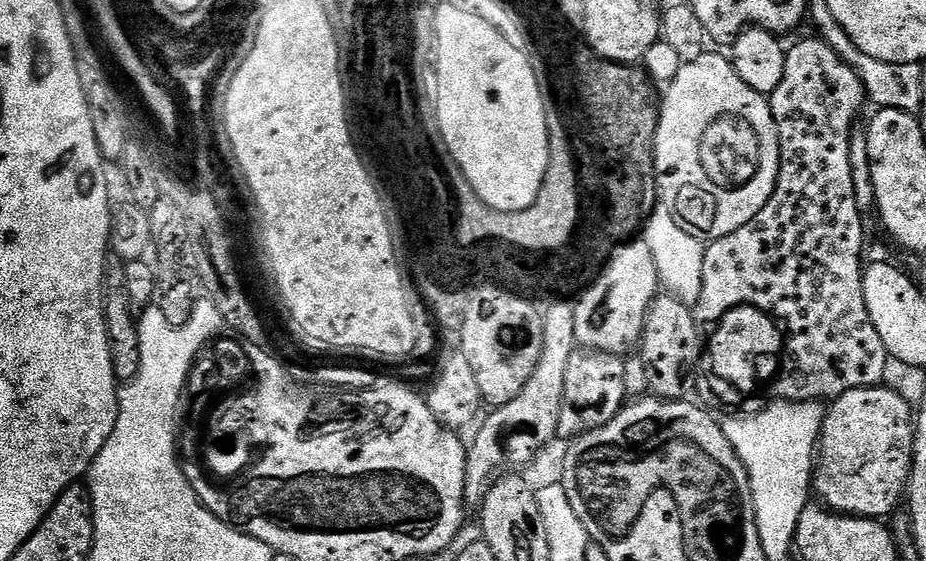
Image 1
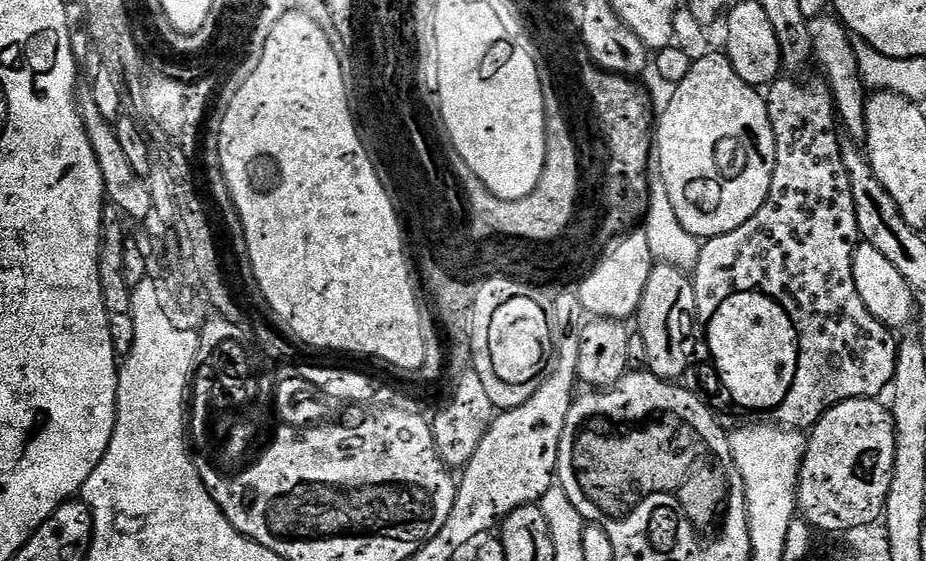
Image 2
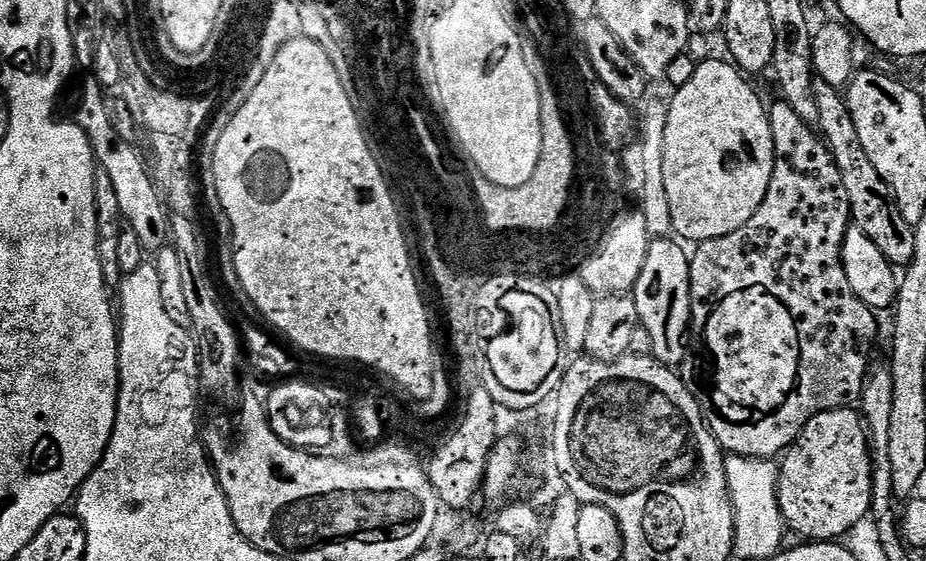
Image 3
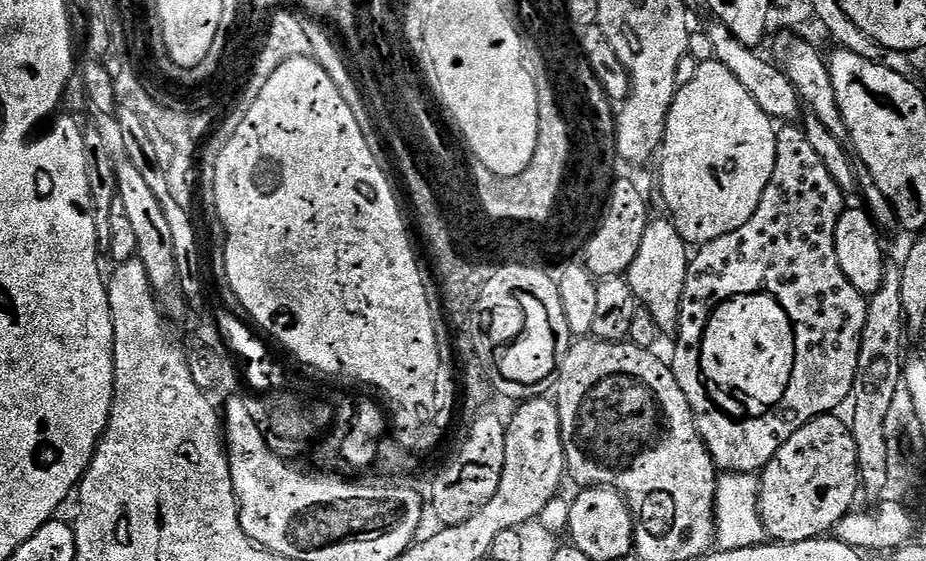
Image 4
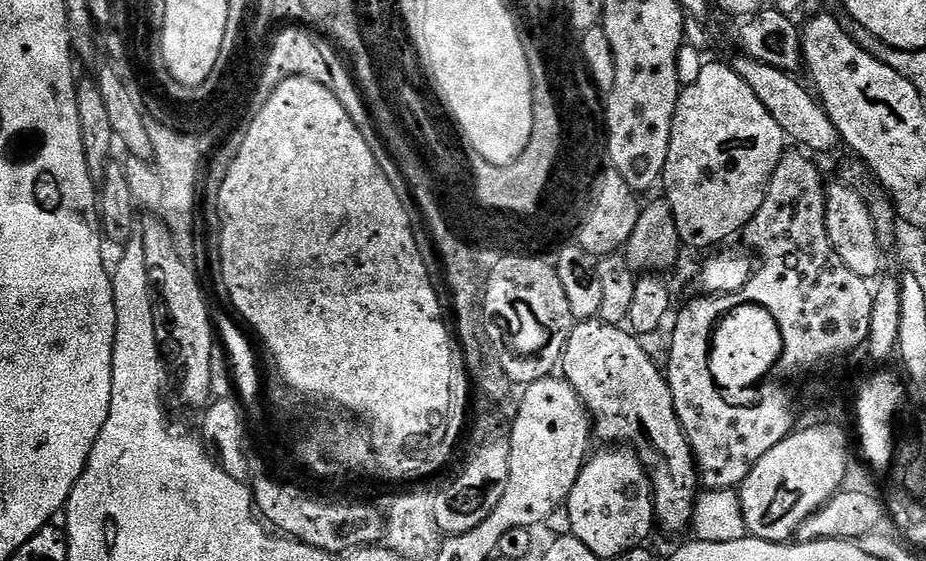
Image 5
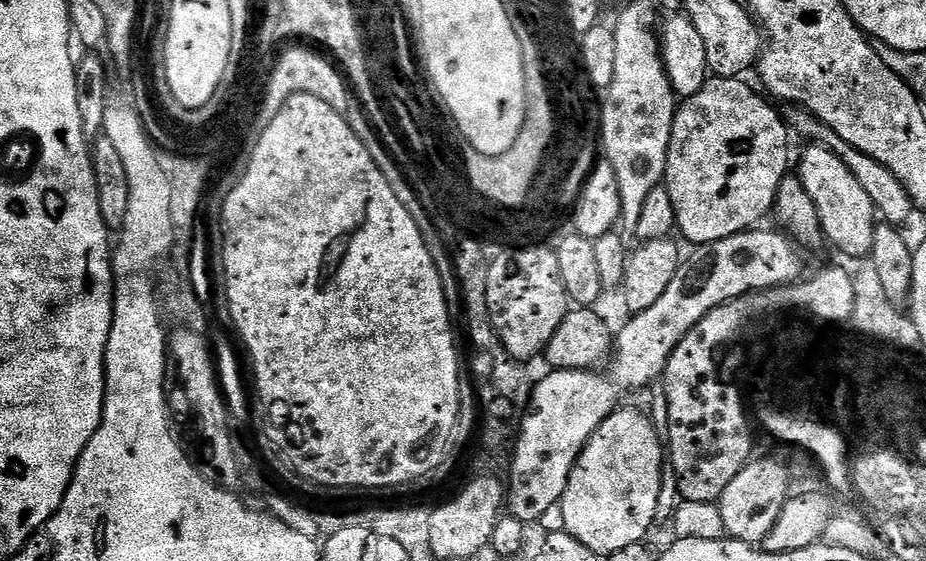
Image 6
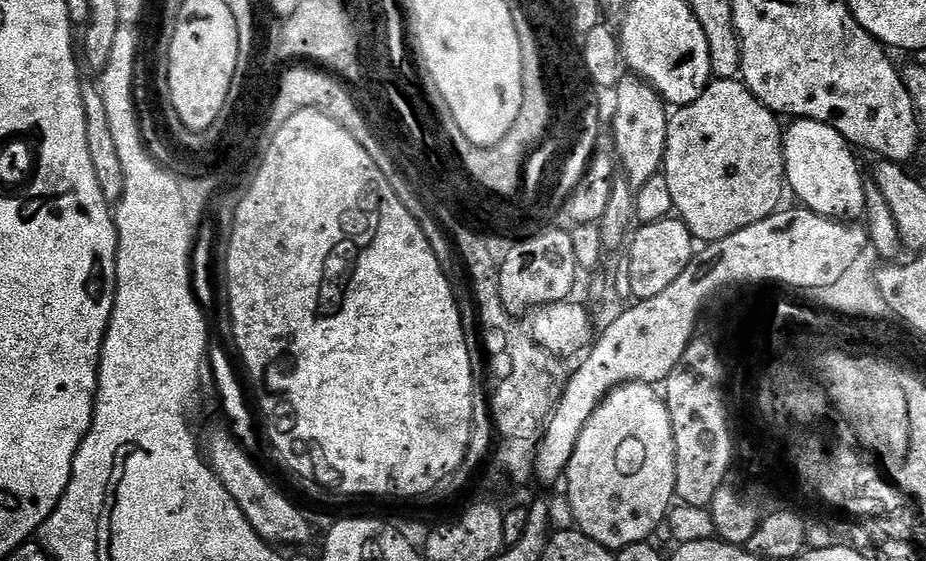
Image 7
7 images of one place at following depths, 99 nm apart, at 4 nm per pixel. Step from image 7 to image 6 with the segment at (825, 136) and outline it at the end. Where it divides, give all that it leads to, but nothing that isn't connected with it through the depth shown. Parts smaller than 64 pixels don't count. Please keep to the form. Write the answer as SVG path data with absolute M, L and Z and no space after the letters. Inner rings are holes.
M813 143L800 156L798 175L802 186L806 186L806 194L814 198L823 239L848 256L867 257L874 246L878 213L870 194L862 190L862 182L854 178L850 166L846 166L846 162L829 148Z

